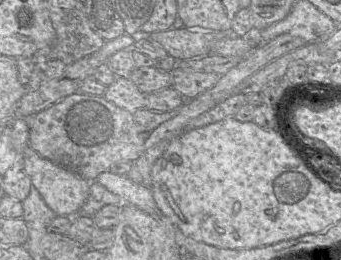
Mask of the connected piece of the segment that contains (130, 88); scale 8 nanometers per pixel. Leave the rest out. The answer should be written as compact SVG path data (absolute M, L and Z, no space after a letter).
M116 77L103 96L112 104L125 110L147 108L147 95L141 92L129 77Z

